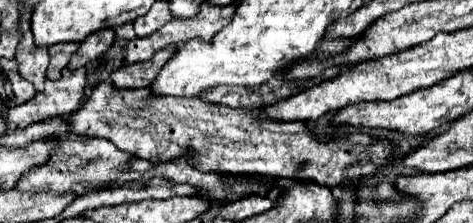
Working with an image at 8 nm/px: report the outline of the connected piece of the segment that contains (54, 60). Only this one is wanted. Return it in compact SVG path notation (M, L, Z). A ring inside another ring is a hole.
M67 42L67 44L53 44L49 46L49 68L47 68L47 78L49 80L57 80L61 76L61 70L69 64L71 54L75 54L75 50L79 48L77 42Z

